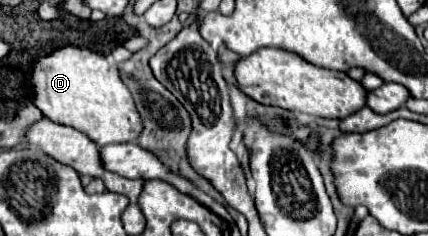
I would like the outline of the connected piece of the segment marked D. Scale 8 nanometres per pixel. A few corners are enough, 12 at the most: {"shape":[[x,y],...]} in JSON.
{"shape":[[66,45],[30,65],[32,103],[96,145],[142,131],[116,65]]}

